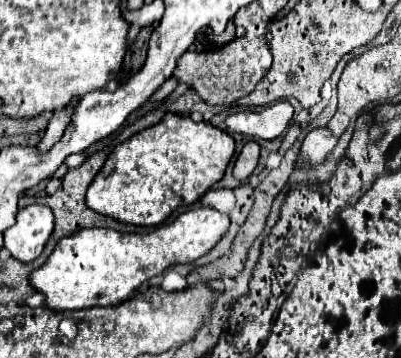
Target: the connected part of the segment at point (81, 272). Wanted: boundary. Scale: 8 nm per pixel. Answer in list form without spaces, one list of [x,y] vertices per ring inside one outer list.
[[[211,207],[189,209],[175,221],[155,227],[151,233],[121,233],[113,229],[79,229],[63,237],[43,267],[29,275],[31,287],[45,295],[51,311],[77,311],[87,307],[117,305],[147,279],[163,273],[169,265],[193,263],[225,235],[229,217]]]

